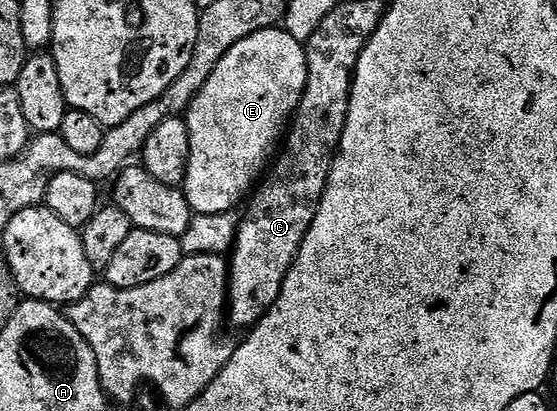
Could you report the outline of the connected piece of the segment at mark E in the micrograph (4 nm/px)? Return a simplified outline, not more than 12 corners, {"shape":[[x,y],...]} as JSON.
{"shape":[[261,29],[184,117],[184,192],[228,213],[263,176],[305,90],[306,50]]}

